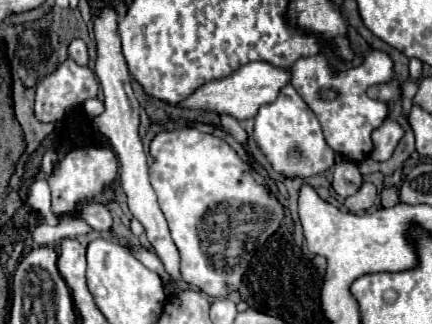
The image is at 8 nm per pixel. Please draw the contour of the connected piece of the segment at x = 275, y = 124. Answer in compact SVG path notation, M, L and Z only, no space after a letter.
M285 85L281 89L277 101L259 107L255 115L253 139L261 149L263 157L267 159L267 163L271 165L271 169L285 179L289 177L309 179L313 175L327 171L335 163L335 153L323 137L321 123L291 85Z

